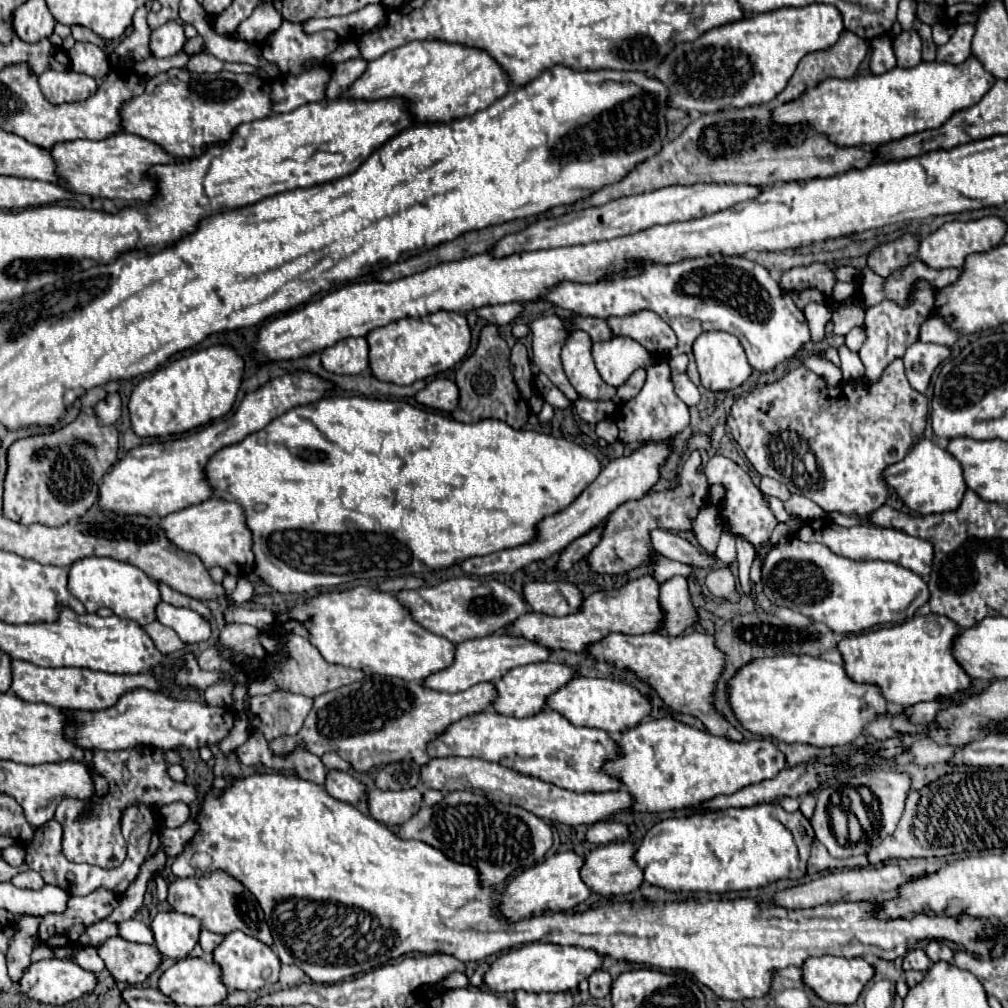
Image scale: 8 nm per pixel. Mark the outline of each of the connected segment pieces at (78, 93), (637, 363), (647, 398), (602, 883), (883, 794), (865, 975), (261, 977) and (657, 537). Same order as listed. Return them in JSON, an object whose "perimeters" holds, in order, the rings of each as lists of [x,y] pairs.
{"perimeters":[[[[44,71],[40,77],[40,89],[44,97],[52,105],[62,105],[62,103],[78,103],[86,101],[90,95],[96,93],[96,81],[92,77],[84,77],[80,73],[68,71]]],[[[614,337],[610,341],[594,343],[592,357],[600,377],[612,387],[624,385],[636,369],[646,369],[648,365],[652,365],[648,351],[628,337]]],[[[656,363],[652,367],[646,369],[648,371],[648,379],[642,387],[642,391],[630,399],[628,403],[620,405],[618,415],[616,415],[616,423],[620,427],[620,441],[622,443],[644,443],[648,439],[666,439],[666,437],[674,437],[676,433],[684,431],[690,423],[690,413],[684,401],[680,401],[674,393],[672,381],[670,381],[670,367],[668,363]]],[[[622,841],[592,849],[590,853],[584,855],[588,857],[588,865],[584,865],[584,881],[588,881],[594,893],[600,895],[626,895],[640,889],[644,885],[644,871],[636,865],[634,855],[636,855],[636,845],[632,841]]],[[[882,769],[882,771],[866,771],[860,775],[850,777],[849,786],[866,786],[880,803],[880,829],[878,837],[884,839],[890,833],[894,833],[896,823],[900,821],[900,815],[904,811],[904,799],[910,791],[910,779],[906,773],[898,773],[894,769]]],[[[832,955],[810,957],[808,961],[804,961],[802,969],[804,969],[804,983],[808,987],[812,987],[812,991],[816,991],[824,1001],[828,1001],[828,1003],[840,1003],[840,1005],[852,1005],[852,1003],[856,1003],[856,999],[860,997],[864,985],[876,973],[874,967],[868,961],[864,961],[862,957],[846,959],[846,957],[832,957]]],[[[232,931],[226,935],[226,939],[214,949],[212,953],[214,961],[222,967],[224,983],[230,989],[244,989],[244,991],[258,991],[270,983],[278,981],[280,973],[280,959],[278,955],[260,939],[250,937],[242,931]]],[[[654,529],[650,533],[652,537],[652,545],[656,549],[656,553],[674,559],[674,561],[682,561],[694,567],[704,567],[710,569],[716,565],[716,557],[698,549],[696,545],[692,545],[690,541],[682,539],[680,535],[674,535],[670,531],[662,531],[662,529]]]]}

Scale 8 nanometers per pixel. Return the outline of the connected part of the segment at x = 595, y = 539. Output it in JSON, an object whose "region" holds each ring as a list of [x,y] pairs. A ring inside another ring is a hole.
{"region":[[[602,523],[602,525],[594,527],[594,529],[590,529],[590,531],[588,531],[586,535],[582,535],[582,537],[574,539],[574,541],[562,551],[562,555],[560,555],[558,563],[556,563],[556,569],[558,569],[558,571],[568,571],[576,561],[580,561],[584,555],[588,555],[588,553],[600,543],[600,539],[602,539],[602,535],[604,535],[604,527],[606,527],[606,523]]]}

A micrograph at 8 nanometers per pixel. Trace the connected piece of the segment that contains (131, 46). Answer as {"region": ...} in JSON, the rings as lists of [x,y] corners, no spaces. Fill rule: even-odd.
{"region":[[[138,9],[132,19],[132,33],[110,53],[110,63],[118,67],[118,59],[124,55],[132,55],[134,61],[142,61],[150,55],[148,41],[150,41],[150,29],[146,25],[146,9]]]}

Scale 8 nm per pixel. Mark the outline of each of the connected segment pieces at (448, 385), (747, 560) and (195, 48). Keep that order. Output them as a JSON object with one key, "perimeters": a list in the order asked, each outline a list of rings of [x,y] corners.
{"perimeters":[[[[434,379],[422,391],[418,391],[416,401],[428,409],[450,413],[458,401],[458,389],[448,379]]],[[[744,537],[736,539],[736,547],[738,547],[738,565],[740,565],[740,583],[742,583],[742,591],[746,595],[750,595],[752,591],[752,583],[750,583],[750,567],[754,563],[756,557],[756,549],[750,541],[746,541]]],[[[200,35],[188,39],[186,45],[184,45],[184,49],[182,49],[182,53],[186,53],[186,55],[198,55],[198,53],[204,53],[204,39],[202,39]]]]}

